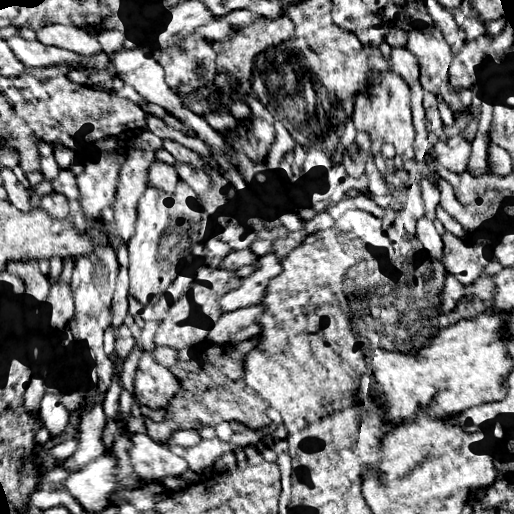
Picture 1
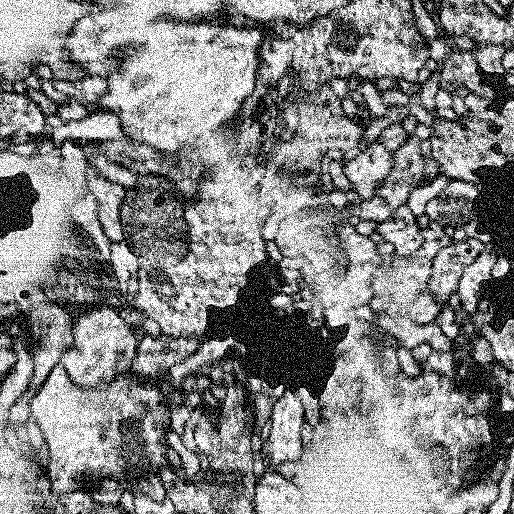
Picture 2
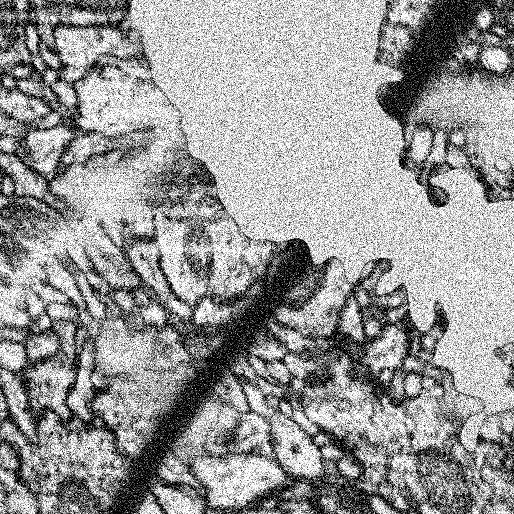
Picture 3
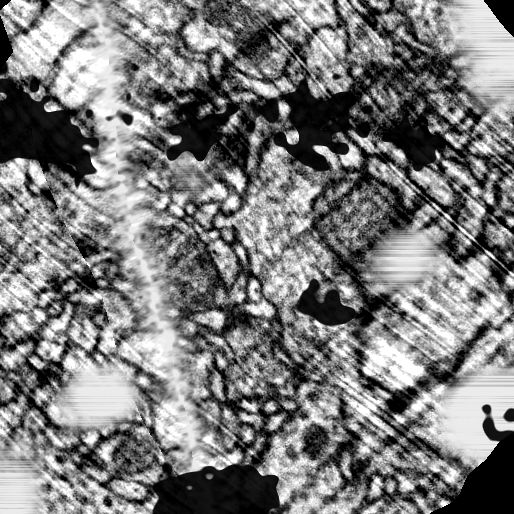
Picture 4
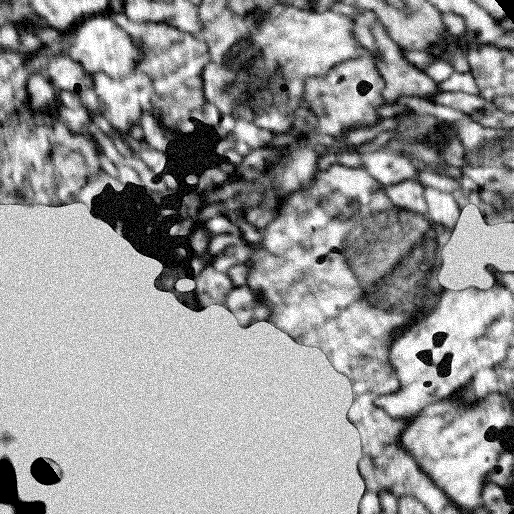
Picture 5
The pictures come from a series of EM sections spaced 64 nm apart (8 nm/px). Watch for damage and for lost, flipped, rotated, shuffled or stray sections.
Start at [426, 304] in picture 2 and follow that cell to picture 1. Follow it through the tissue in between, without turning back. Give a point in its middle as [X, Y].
[95, 183]

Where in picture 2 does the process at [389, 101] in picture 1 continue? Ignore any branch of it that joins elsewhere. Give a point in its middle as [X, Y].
[103, 343]

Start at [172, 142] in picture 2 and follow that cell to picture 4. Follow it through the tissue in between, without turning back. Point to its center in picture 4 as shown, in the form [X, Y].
[419, 331]

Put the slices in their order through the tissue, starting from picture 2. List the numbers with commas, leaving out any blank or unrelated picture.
2, 4, 5, 3, 1

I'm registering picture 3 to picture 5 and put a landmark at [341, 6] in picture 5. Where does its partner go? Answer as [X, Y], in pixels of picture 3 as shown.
[77, 415]

